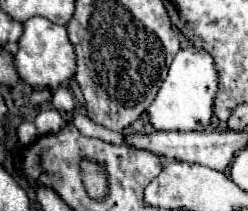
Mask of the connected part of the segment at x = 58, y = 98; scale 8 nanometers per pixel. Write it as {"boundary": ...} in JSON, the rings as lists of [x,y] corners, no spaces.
{"boundary":[[[59,87],[55,93],[53,93],[53,107],[61,113],[71,113],[73,111],[73,95],[67,87]]]}

